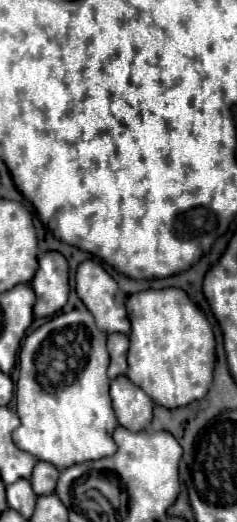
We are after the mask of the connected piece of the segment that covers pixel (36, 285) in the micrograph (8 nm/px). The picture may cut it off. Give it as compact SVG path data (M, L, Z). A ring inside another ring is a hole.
M45 252L39 256L39 270L31 282L31 288L37 296L35 300L35 316L51 318L57 314L69 296L69 274L67 260L59 252Z

